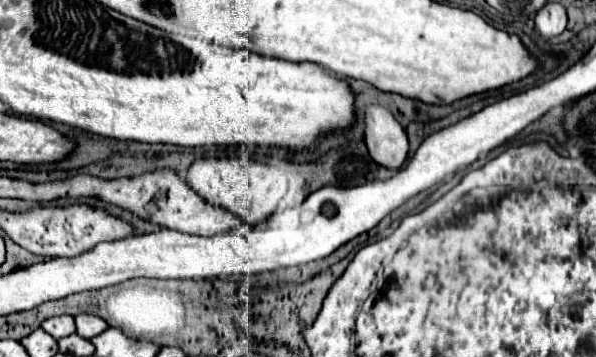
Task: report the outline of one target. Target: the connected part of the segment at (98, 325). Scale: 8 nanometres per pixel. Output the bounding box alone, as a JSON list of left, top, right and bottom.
[75,315,107,339]

